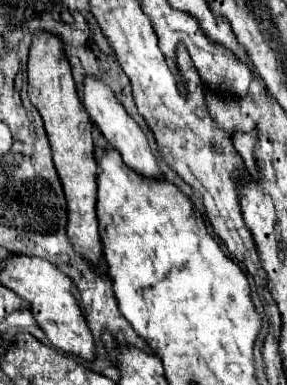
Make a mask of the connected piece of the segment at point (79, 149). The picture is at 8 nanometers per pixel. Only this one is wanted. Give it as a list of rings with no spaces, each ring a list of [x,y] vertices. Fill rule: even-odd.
[[[49,32],[35,34],[33,46],[29,52],[29,98],[35,108],[39,108],[45,130],[51,142],[53,150],[53,162],[57,166],[59,178],[65,188],[67,204],[69,204],[69,224],[67,224],[67,236],[73,242],[73,246],[89,258],[89,262],[97,262],[101,254],[101,238],[97,232],[97,162],[95,162],[95,146],[91,138],[91,120],[85,112],[81,98],[77,94],[71,66],[65,58],[63,46],[57,36]]]

